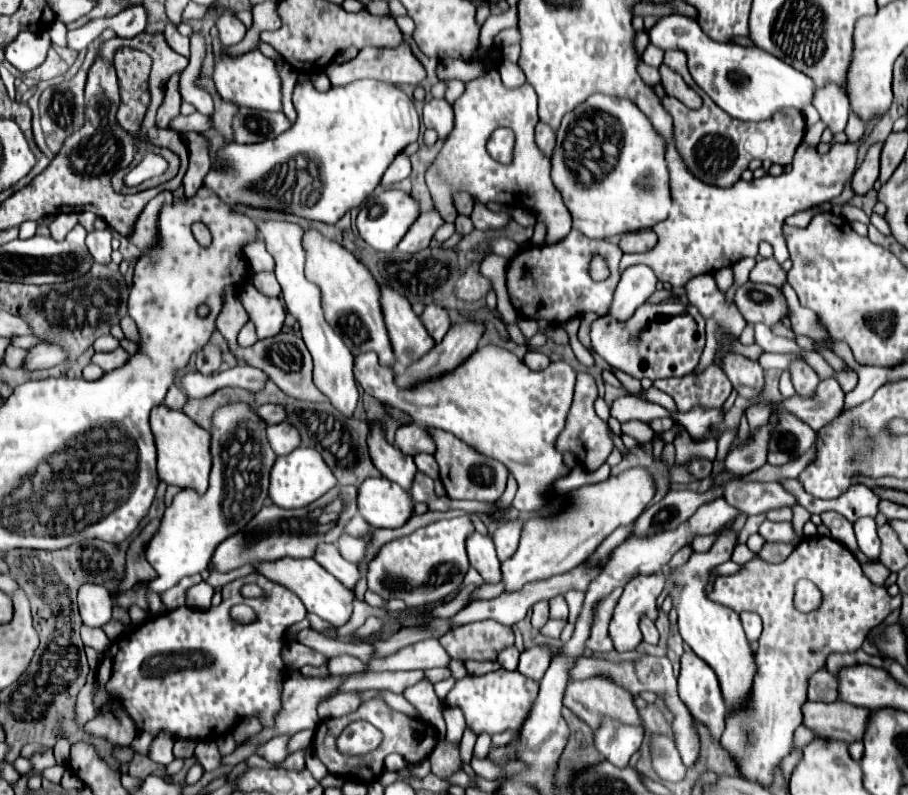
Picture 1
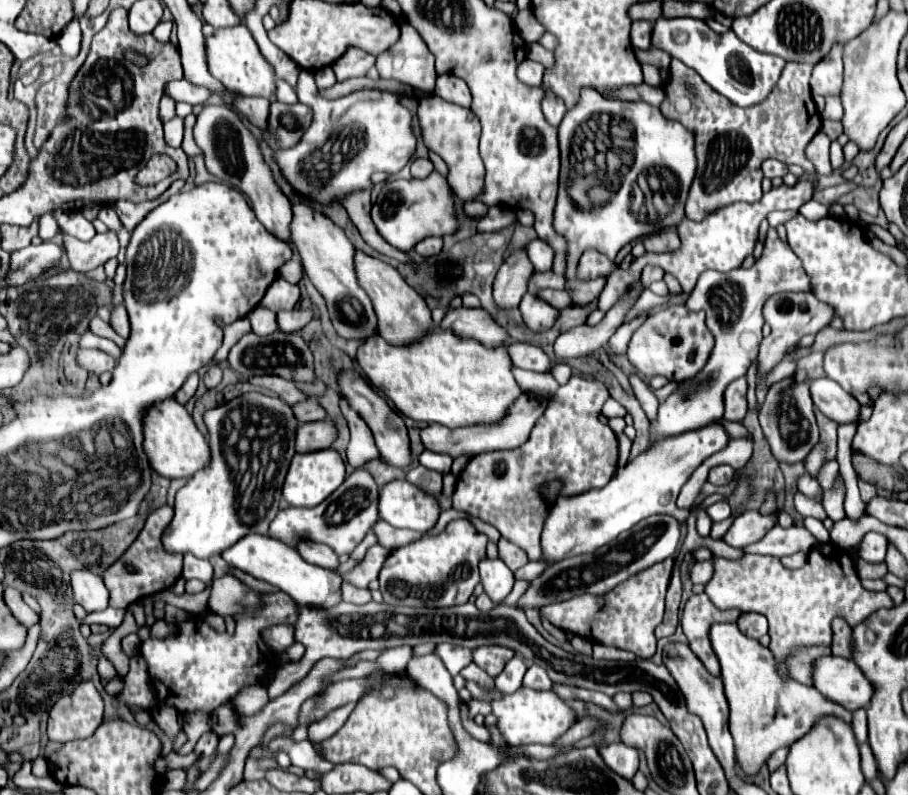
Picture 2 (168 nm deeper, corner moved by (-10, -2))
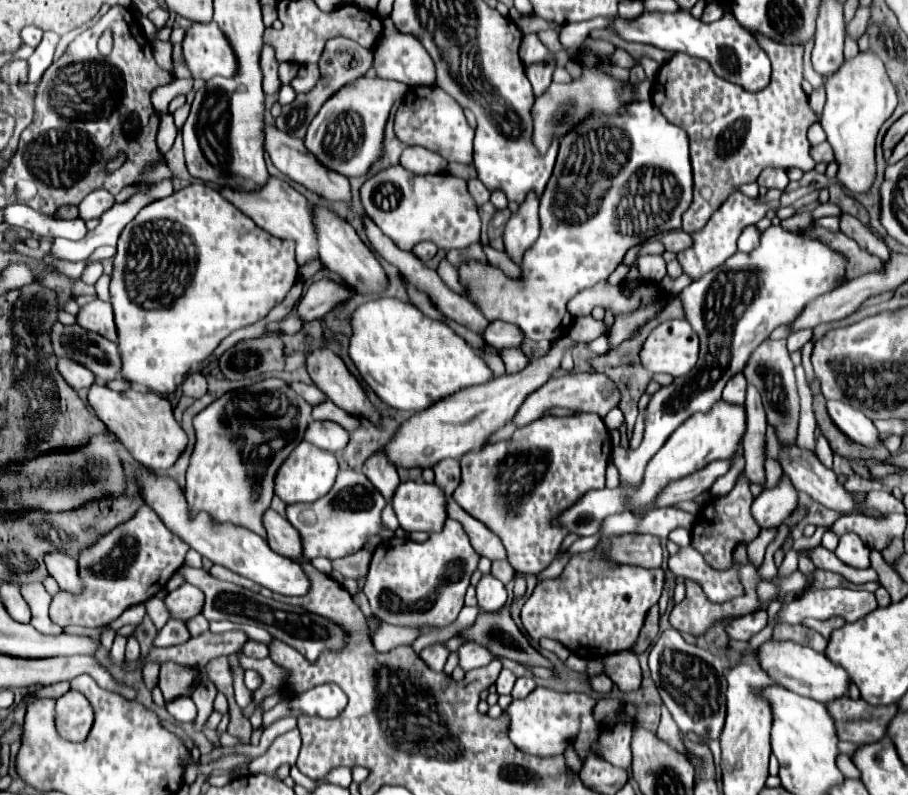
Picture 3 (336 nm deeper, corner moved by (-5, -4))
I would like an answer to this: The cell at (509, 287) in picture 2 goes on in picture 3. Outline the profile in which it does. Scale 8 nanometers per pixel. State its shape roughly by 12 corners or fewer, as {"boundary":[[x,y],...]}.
{"boundary":[[530,191],[506,223],[506,253],[520,263],[538,239],[540,197]]}

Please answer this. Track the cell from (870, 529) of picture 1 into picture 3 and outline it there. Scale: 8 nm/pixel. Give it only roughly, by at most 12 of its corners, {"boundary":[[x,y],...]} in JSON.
{"boundary":[[844,533],[834,553],[842,563],[870,567],[870,549],[858,535]]}

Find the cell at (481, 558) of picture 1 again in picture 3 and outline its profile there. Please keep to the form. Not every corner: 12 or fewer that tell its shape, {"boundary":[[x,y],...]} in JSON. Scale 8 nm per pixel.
{"boundary":[[482,575],[476,595],[478,607],[498,611],[506,603],[504,585]]}

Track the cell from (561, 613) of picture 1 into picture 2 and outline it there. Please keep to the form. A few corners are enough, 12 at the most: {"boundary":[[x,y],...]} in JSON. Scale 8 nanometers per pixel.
{"boundary":[[673,559],[607,597],[541,609],[559,629],[655,655]]}

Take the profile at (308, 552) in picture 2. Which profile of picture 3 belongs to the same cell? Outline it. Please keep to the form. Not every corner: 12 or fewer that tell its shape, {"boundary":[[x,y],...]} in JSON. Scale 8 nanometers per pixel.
{"boundary":[[268,509],[262,517],[268,545],[302,559],[302,541],[288,519]]}

